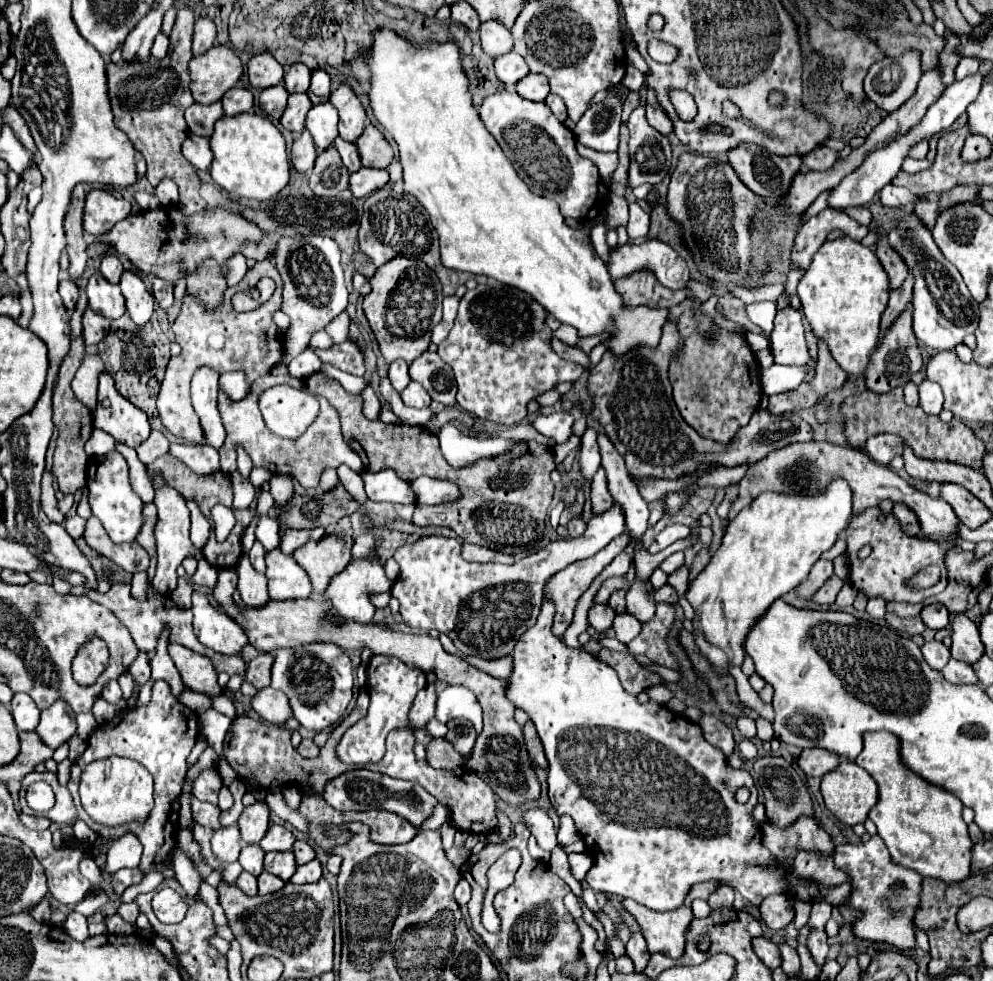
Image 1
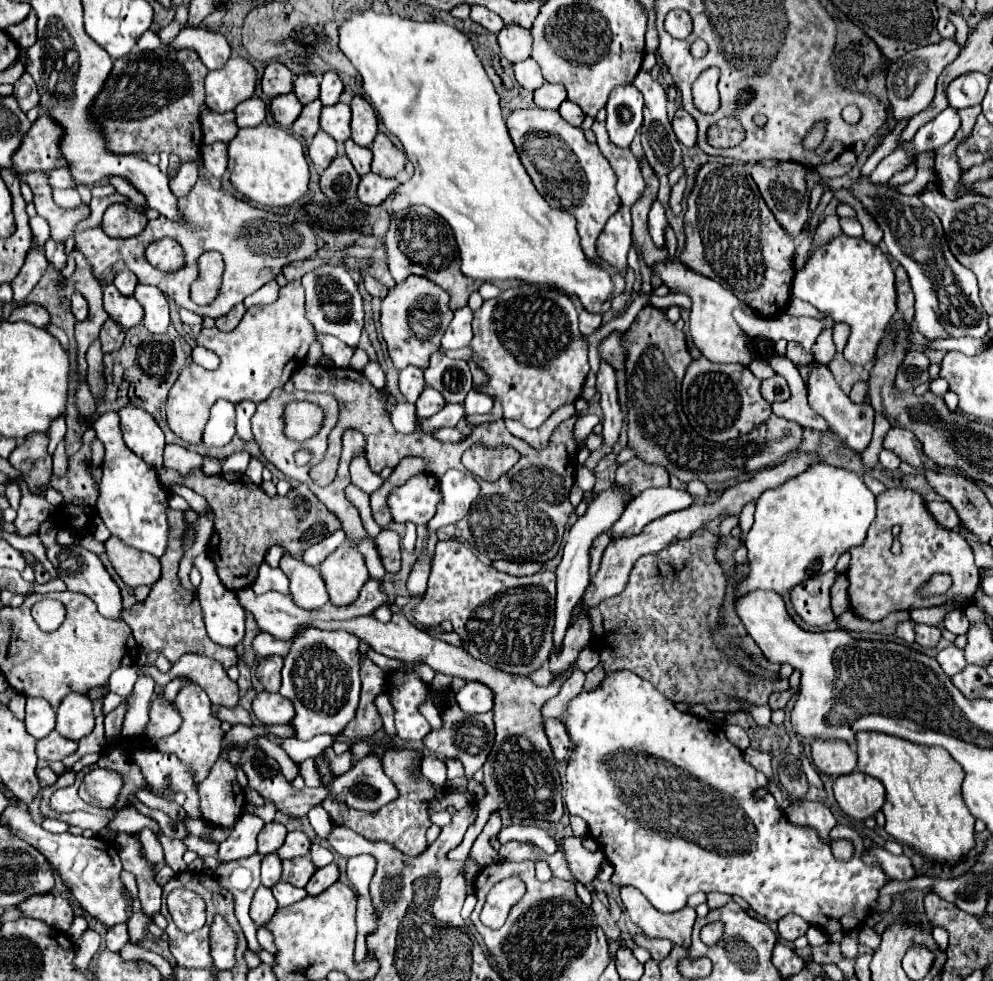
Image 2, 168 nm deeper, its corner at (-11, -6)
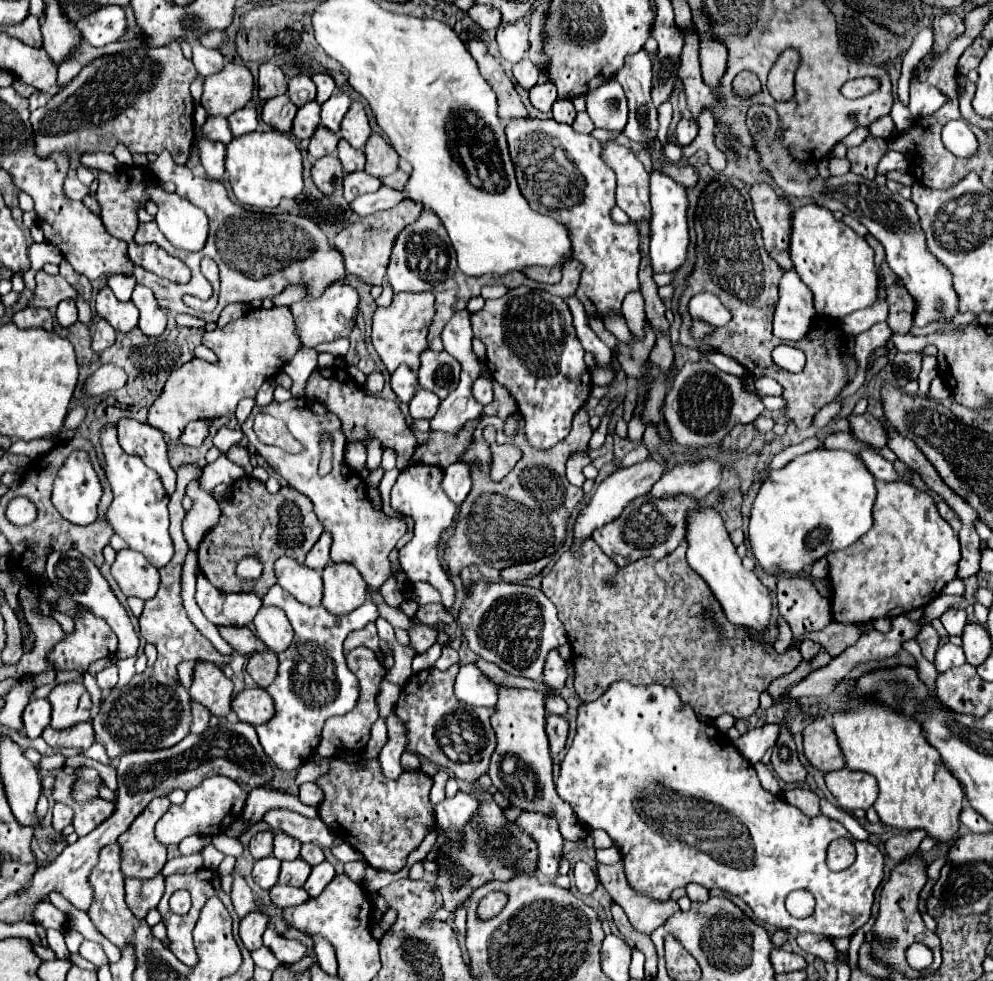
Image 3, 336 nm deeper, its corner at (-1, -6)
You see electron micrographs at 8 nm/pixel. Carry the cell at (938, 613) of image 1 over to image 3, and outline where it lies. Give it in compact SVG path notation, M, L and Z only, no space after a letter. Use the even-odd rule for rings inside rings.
M951 608L949 612L945 612L941 616L941 622L945 626L945 630L949 634L955 634L955 636L961 636L963 634L963 628L965 628L965 610L963 608Z

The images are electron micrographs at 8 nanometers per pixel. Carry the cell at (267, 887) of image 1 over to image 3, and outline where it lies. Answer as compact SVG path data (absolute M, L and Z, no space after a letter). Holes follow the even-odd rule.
M275 884L269 890L269 896L273 900L275 906L279 908L287 908L287 906L299 906L305 900L309 900L309 894L303 888L295 888L295 886L283 886L283 884Z

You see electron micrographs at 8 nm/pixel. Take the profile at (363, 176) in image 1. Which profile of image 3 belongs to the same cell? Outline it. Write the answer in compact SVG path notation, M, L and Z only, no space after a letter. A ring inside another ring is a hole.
M351 172L345 176L345 200L353 202L357 196L379 190L381 182L367 172Z

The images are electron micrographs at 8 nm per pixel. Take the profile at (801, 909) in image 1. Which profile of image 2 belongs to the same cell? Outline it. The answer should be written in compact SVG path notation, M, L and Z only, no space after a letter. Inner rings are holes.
M811 926L805 936L807 936L807 940L809 940L809 946L813 946L813 948L827 942L827 934L825 934L821 928L817 928L817 926Z

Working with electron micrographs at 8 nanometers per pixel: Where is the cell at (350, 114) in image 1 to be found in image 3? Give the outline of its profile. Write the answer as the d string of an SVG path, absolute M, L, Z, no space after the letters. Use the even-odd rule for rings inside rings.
M351 102L343 122L341 122L341 136L353 146L353 148L363 148L367 138L371 134L369 120L365 114L365 108L361 102Z

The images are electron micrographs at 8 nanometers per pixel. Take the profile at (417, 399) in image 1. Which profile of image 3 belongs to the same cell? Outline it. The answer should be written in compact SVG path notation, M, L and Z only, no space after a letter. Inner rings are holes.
M417 390L417 394L411 398L409 402L409 412L411 412L411 418L417 420L417 418L427 418L431 420L437 412L437 406L439 406L439 398L429 392L429 390Z

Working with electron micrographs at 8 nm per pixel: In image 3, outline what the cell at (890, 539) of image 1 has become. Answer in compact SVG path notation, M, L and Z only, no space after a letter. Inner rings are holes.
M875 482L877 498L873 506L873 526L857 544L841 550L829 552L829 580L833 586L831 598L831 612L835 622L843 624L863 624L875 618L893 618L907 614L915 608L923 608L931 600L935 600L943 588L959 578L959 538L955 536L953 528L941 520L933 498L927 492L917 490L907 482Z

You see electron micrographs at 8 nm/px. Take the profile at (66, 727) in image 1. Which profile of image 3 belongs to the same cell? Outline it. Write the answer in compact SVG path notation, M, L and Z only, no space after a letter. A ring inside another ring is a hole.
M67 682L57 684L51 694L49 702L53 708L51 726L55 730L67 730L79 722L87 722L91 718L91 698L81 682Z

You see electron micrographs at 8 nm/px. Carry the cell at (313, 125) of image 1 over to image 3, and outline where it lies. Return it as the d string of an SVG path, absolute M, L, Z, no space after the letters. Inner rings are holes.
M337 92L333 94L323 106L321 106L321 124L325 128L329 128L331 132L339 132L339 124L347 112L351 104L351 98L345 92Z

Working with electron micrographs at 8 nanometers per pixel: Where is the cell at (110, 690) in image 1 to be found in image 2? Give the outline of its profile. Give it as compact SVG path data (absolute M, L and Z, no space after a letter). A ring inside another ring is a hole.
M137 664L121 666L121 668L117 668L117 670L111 674L107 686L109 686L111 692L119 694L121 698L127 698L129 692L133 690L135 680L137 680Z

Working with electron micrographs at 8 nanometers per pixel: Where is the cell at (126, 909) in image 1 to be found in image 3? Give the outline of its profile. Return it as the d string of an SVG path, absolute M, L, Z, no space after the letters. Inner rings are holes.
M155 798L119 836L121 872L125 878L155 878L165 866L167 848L157 844L153 828L169 808L167 798Z

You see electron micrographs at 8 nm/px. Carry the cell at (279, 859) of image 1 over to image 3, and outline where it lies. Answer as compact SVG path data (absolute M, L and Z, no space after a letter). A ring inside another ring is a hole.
M301 858L291 860L291 862L281 862L281 874L279 874L279 882L287 884L287 882L295 882L295 886L303 886L307 876L311 872L311 866L305 864Z

